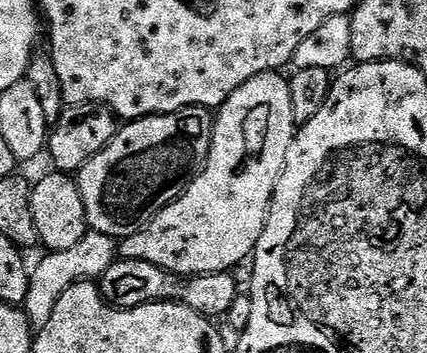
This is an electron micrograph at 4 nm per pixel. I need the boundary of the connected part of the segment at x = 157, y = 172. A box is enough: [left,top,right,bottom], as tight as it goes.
[76,107,215,241]

